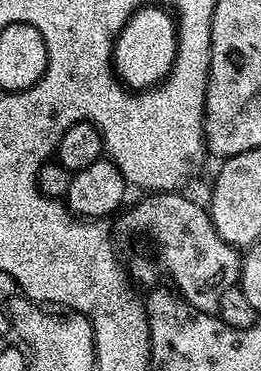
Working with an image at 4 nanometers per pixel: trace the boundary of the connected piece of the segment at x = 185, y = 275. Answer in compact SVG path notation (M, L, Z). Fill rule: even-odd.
M150 192L147 193L144 197L139 200L138 203L130 206L127 205L125 209L121 211L117 215L116 221L117 224L114 224L114 232L121 246L127 246L126 248L126 258L124 254L124 260L126 260L126 270L129 274L129 277L136 281L141 278L142 274L150 274L154 270L154 262L158 262L158 266L160 269L163 270L164 273L170 274L170 278L172 281L175 282L178 287L176 287L177 293L181 295L181 297L185 298L186 301L191 302L191 304L197 308L197 310L205 310L207 312L214 312L217 311L218 305L220 304L220 296L224 296L224 292L228 292L228 288L232 288L235 286L238 280L238 272L240 269L240 254L235 247L230 246L227 244L226 241L221 238L221 236L216 232L216 228L212 224L212 220L210 219L210 212L209 209L205 206L201 206L200 204L194 204L192 200L186 198L185 193L182 192L173 192L173 193L159 193L159 192Z

